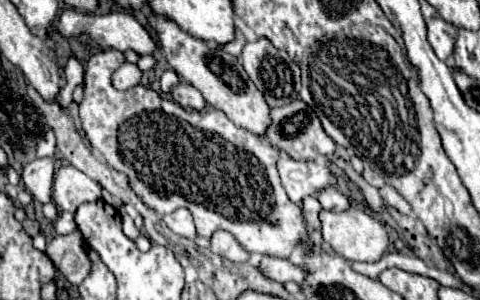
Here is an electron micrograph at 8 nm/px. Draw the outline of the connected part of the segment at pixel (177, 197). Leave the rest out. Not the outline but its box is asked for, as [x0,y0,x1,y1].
[80,49,308,257]

